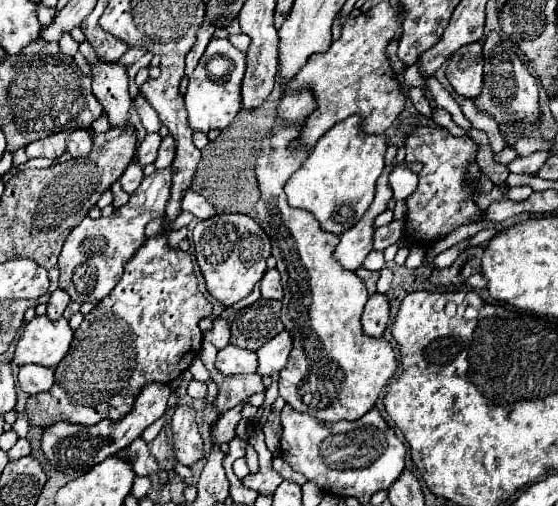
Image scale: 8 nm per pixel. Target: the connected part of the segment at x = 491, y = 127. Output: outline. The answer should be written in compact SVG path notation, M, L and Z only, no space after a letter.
M463 99L463 103L461 103L461 109L463 109L465 117L471 121L471 125L473 125L475 129L481 129L481 131L487 133L487 137L489 137L489 141L491 141L493 153L501 151L501 149L503 149L503 137L501 137L501 133L499 133L499 125L495 125L495 119L493 119L493 117L489 117L487 113L481 113L481 111L479 111L477 107L473 107L471 103L473 103L473 99Z

